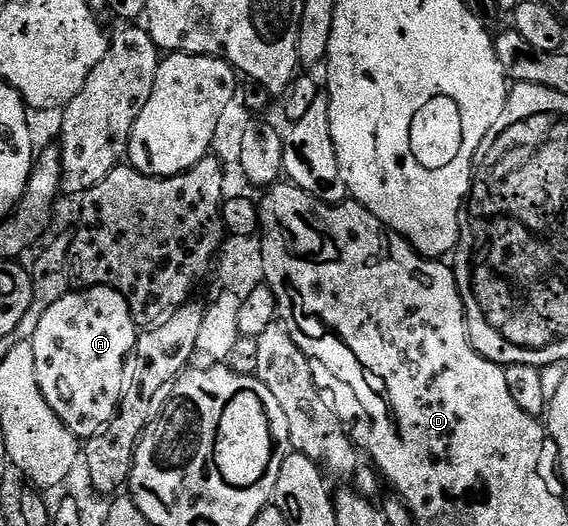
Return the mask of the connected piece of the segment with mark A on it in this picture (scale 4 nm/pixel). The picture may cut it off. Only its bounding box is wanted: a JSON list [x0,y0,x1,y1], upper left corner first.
[30,286,137,440]

